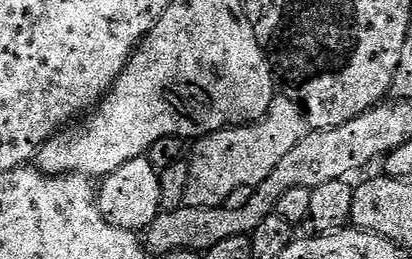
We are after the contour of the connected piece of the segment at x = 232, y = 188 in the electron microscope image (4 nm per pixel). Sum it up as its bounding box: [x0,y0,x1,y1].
[186,94,309,206]

